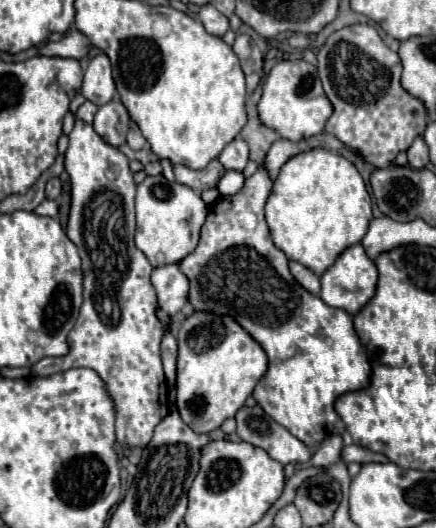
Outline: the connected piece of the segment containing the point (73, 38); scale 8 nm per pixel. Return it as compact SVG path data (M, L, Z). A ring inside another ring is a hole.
M69 28L59 42L47 42L45 46L41 46L39 54L81 60L81 58L87 58L91 48L93 48L93 44L89 42L89 38L83 32L79 32L77 28Z

